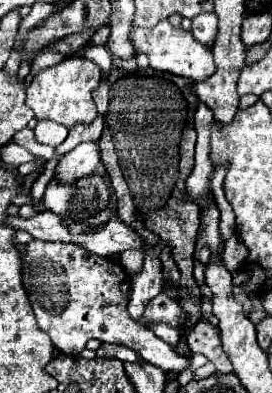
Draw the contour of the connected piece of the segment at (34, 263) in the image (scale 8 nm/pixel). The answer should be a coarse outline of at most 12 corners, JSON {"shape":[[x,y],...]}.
{"shape":[[30,240],[38,328],[76,356],[90,338],[186,370],[126,310],[132,276],[78,244]]}

